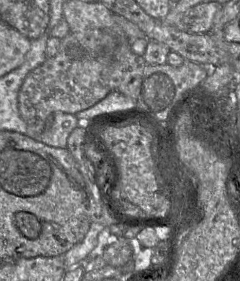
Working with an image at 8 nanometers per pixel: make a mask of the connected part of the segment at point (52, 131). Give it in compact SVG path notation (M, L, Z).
M55 112L46 120L44 131L31 138L51 147L67 148L69 135L77 126L79 126L79 120L75 115Z

